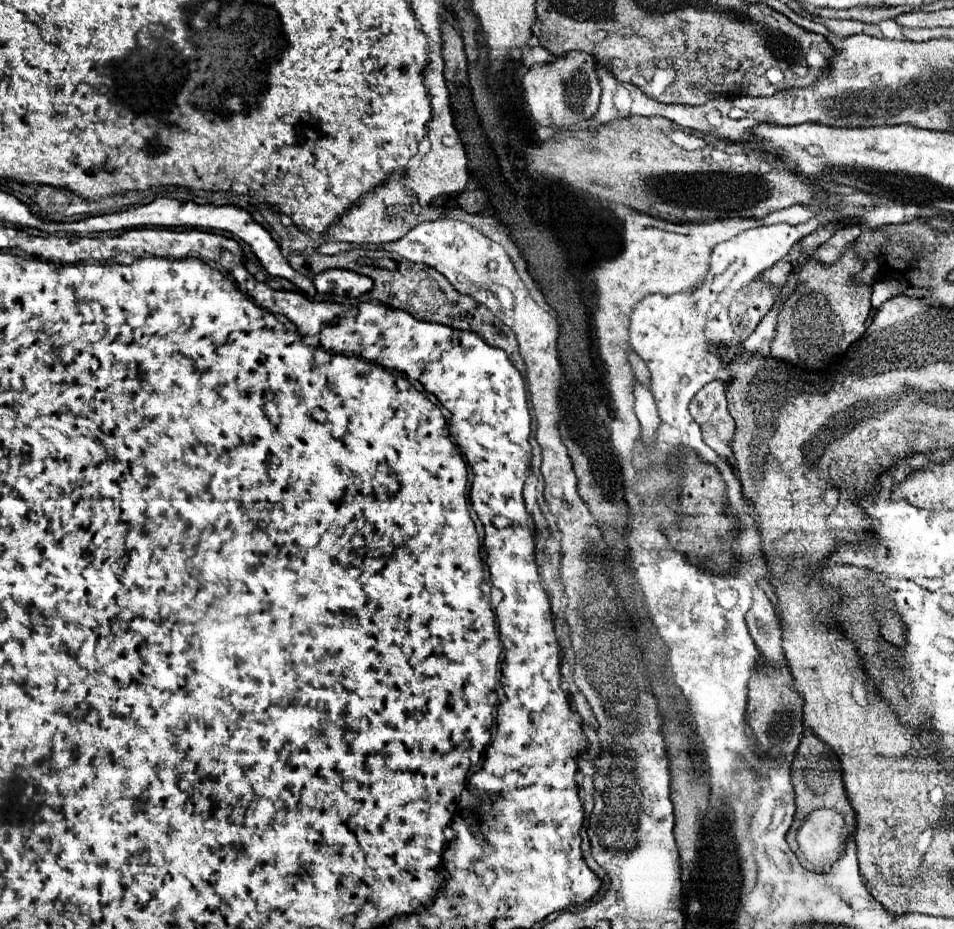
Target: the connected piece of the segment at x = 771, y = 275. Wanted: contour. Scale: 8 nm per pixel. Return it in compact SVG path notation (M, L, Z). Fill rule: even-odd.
M780 260L780 262L778 262L778 264L774 264L770 270L766 270L766 272L764 272L764 278L768 278L770 282L774 280L774 284L782 286L782 284L786 282L786 278L788 278L790 274L794 274L794 272L796 272L796 266L790 266L788 262Z

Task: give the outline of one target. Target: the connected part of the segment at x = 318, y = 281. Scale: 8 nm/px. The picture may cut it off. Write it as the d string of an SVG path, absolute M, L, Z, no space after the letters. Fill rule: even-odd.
M334 268L328 272L320 272L320 276L314 276L314 284L318 292L324 294L348 294L352 298L358 298L360 294L368 292L372 288L372 280L368 276L348 272L344 268Z

